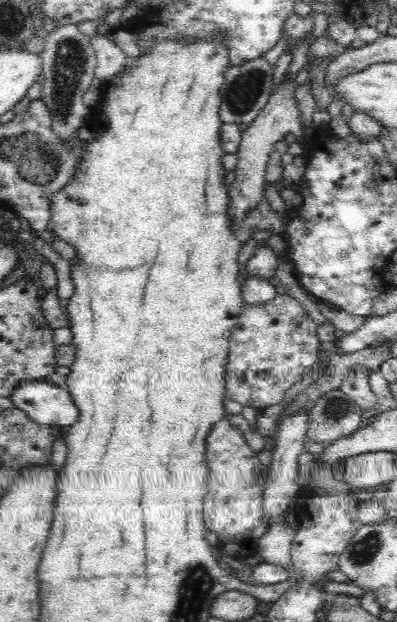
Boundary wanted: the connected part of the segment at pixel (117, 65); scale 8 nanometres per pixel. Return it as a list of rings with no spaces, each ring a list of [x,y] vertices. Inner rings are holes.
[[[98,31],[92,33],[91,43],[98,58],[96,65],[96,78],[101,81],[108,80],[120,72],[124,72],[124,66],[129,57],[124,54],[114,41],[109,38],[110,33],[100,34]]]

